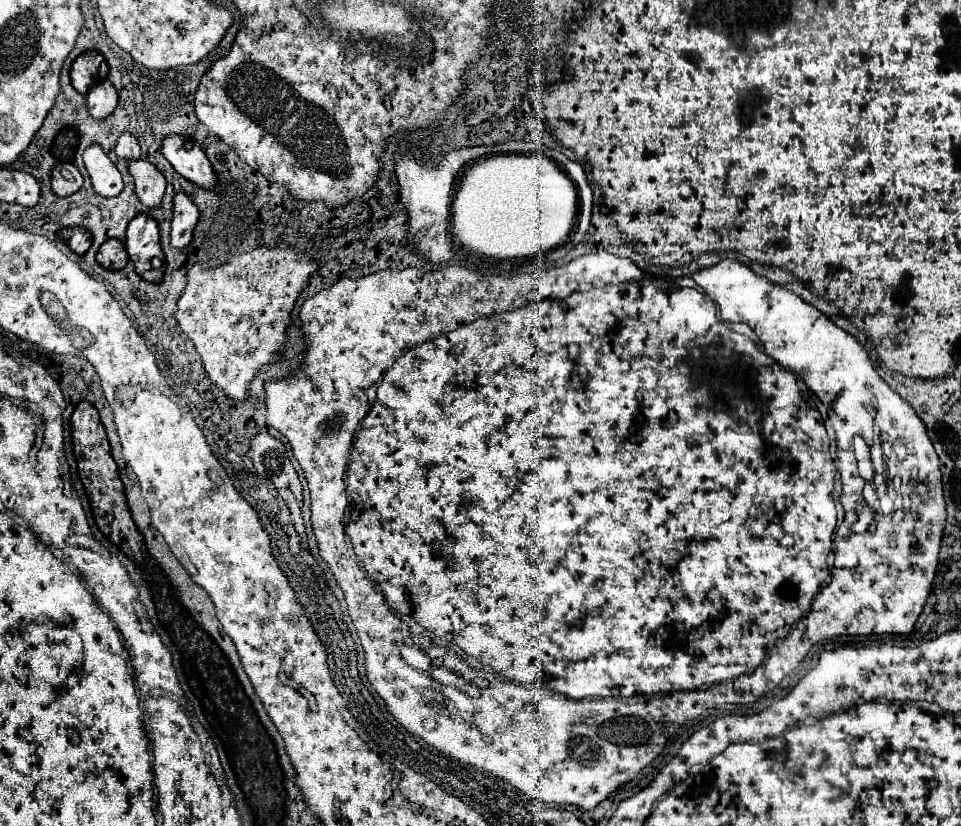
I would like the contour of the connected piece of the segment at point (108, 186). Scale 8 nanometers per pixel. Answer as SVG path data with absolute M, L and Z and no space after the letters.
M92 144L84 150L84 164L90 174L92 186L100 196L118 196L124 188L122 174L112 164L112 160L104 154L98 144Z

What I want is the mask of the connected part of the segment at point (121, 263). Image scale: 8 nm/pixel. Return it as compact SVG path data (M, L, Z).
M116 238L106 240L100 246L96 258L108 270L122 270L126 266L126 262L128 262L128 254L126 254L124 242L122 240L116 240Z

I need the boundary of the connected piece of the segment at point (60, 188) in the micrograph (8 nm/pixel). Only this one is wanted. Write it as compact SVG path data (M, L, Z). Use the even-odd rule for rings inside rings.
M60 162L52 170L52 192L56 196L70 196L82 188L82 174L70 162Z

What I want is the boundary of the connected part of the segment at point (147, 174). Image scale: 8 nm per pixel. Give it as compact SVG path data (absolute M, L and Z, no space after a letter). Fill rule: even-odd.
M130 160L128 170L134 176L138 200L148 208L156 208L162 202L164 188L166 188L164 176L148 160Z

